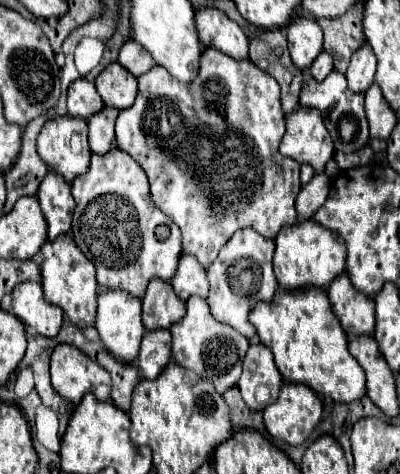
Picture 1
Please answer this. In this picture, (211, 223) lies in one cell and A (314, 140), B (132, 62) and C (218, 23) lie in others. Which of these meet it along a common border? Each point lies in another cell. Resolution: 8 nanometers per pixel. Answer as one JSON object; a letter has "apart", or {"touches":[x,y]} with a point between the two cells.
{"A":{"touches":[280,143]},"B":{"touches":[146,71]},"C":{"touches":[225,53]}}

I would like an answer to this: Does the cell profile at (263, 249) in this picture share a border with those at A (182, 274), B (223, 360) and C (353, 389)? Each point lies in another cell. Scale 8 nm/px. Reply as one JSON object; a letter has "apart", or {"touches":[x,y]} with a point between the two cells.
{"A":{"touches":[208,283]},"B":{"touches":[223,322]},"C":{"touches":[254,305]}}

